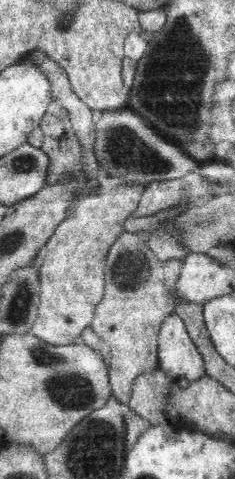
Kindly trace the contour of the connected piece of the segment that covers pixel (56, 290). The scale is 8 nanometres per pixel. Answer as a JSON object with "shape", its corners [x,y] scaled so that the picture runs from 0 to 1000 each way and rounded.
{"shape":[[[464,365],[443,378],[430,378],[409,403],[357,407],[328,420],[294,451],[255,463],[174,526],[170,628],[153,670],[145,670],[128,691],[136,699],[213,720],[298,720],[336,712],[357,687],[387,681],[400,649],[409,649],[447,608],[443,549],[451,549],[460,524],[485,511],[485,503],[511,495],[511,486],[532,484],[528,466],[587,432],[587,420],[596,420],[613,397],[596,384],[545,388],[545,384],[528,384],[528,380]]]}

